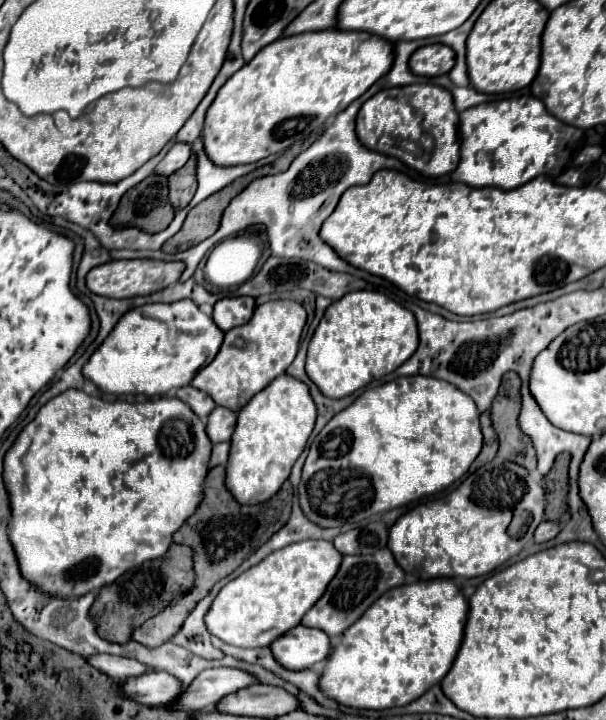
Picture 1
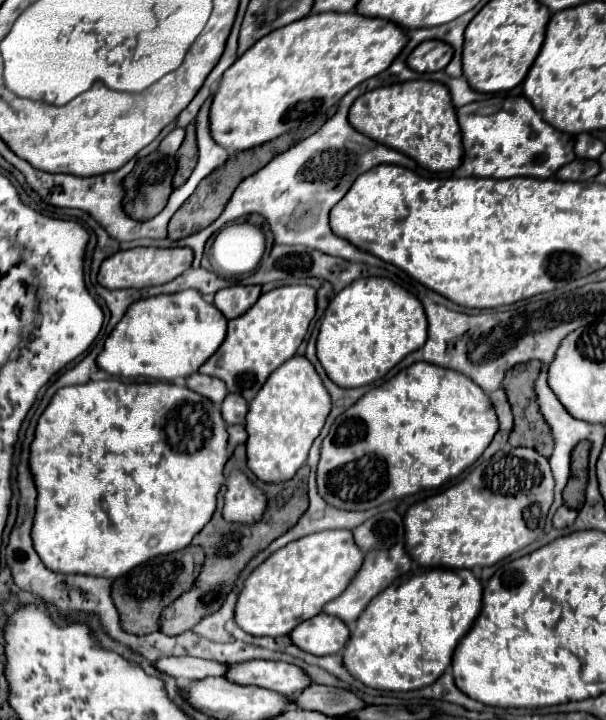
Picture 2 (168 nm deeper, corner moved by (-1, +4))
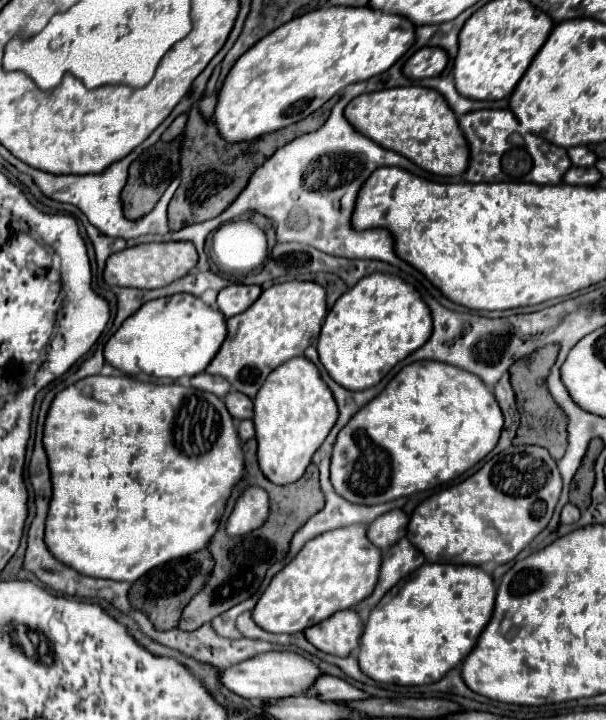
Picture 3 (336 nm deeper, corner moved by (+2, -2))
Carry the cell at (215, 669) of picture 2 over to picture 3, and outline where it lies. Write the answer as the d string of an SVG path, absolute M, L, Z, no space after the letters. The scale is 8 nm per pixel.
M265 652L255 658L243 660L235 666L219 670L219 680L225 688L247 700L259 700L259 702L305 694L317 676L321 676L319 668L293 652Z

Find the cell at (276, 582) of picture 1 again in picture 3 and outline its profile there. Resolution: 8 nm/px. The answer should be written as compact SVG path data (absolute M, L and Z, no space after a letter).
M353 524L309 540L259 596L251 612L255 624L271 634L295 634L367 598L377 582L381 550L367 540L365 530L367 526Z

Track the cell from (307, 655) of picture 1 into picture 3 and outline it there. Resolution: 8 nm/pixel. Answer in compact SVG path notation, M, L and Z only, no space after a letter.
M341 610L323 620L321 624L303 630L303 634L317 650L345 658L359 644L361 618L357 612Z

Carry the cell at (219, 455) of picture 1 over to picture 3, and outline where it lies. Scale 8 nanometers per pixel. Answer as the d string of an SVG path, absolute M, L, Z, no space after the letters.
M241 420L241 422L237 424L237 432L239 432L239 438L241 438L241 442L247 442L249 438L253 438L253 436L255 436L253 422L251 422L251 420Z

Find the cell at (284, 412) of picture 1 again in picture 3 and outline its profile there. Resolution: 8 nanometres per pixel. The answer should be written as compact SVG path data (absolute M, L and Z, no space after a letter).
M295 356L267 376L253 402L257 462L261 472L273 484L299 480L337 420L337 404L331 390L321 380L317 366L305 356Z

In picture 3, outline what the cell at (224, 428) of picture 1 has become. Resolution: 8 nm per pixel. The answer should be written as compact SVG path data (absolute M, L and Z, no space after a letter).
M235 390L229 392L225 396L225 406L227 406L229 414L233 416L233 420L237 420L237 422L253 418L253 402L241 392L235 392Z

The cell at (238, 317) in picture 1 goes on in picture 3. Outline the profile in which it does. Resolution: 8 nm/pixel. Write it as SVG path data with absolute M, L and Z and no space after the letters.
M231 284L219 292L217 306L225 318L231 318L245 312L259 298L259 294L261 294L261 286Z

